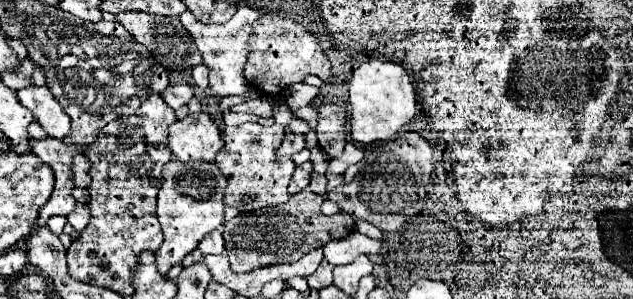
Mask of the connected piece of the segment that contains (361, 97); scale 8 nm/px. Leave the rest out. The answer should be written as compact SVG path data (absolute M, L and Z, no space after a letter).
M367 60L363 62L349 80L349 104L351 104L351 140L359 144L393 140L397 132L415 116L417 100L415 88L409 74L393 62Z

